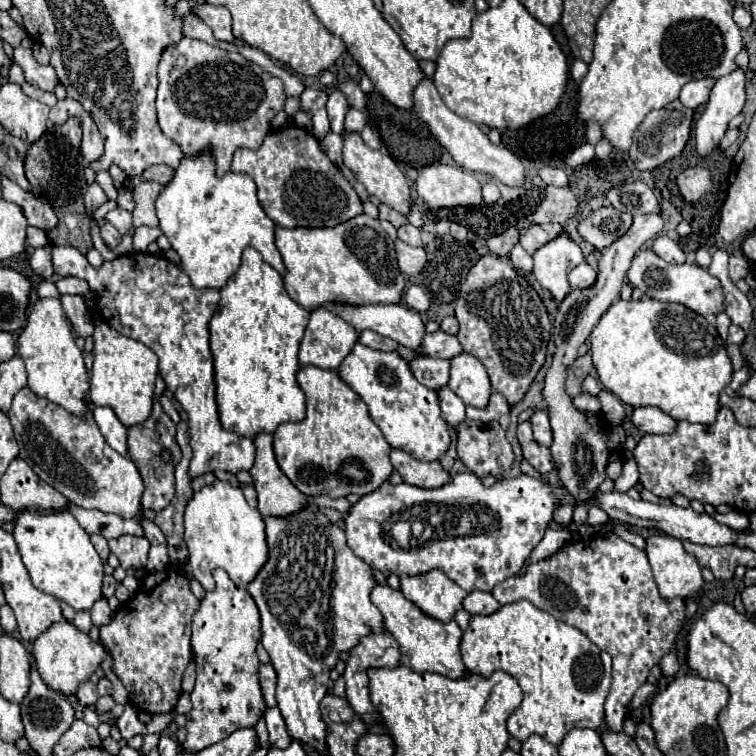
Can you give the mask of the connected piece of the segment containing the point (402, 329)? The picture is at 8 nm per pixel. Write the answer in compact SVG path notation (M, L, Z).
M332 301L332 303L324 303L322 305L324 309L332 311L334 315L342 317L348 325L352 325L358 333L362 333L364 329L370 329L370 331L376 331L380 333L382 337L390 337L394 341L398 341L400 345L404 347L410 347L410 349L416 349L424 337L424 323L422 323L422 317L410 309L410 307L404 307L400 303L394 303L394 305L352 305L352 303L338 303L338 301Z

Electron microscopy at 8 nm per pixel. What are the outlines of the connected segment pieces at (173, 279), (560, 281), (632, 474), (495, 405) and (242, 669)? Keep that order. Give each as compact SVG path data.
M54 247L52 263L58 275L72 275L88 281L96 305L100 299L112 297L114 313L110 313L108 325L126 337L138 339L158 355L160 375L188 415L194 455L190 463L190 477L198 477L214 469L230 473L238 473L240 469L248 471L254 463L254 443L248 437L224 431L214 399L216 389L213 357L208 347L208 321L220 301L218 289L196 289L182 269L168 259L150 253L122 255L118 259L104 261L100 267L92 267L78 249Z
M562 231L556 239L548 241L534 253L534 277L536 281L552 293L556 303L560 303L568 293L568 273L584 261L580 247Z
M632 459L632 461L626 461L626 463L624 463L622 475L616 479L614 489L616 489L616 491L628 491L628 489L634 487L636 483L638 483L638 467L636 467L636 463L634 463L634 459Z
M492 393L490 401L488 401L488 407L484 407L484 409L466 407L466 417L474 419L474 421L494 421L500 415L506 415L508 411L510 411L510 407L508 407L508 401L504 399L504 395Z
M224 569L212 571L216 589L206 591L192 617L192 649L196 663L196 687L190 693L192 711L186 719L188 737L184 751L198 753L232 735L236 729L254 727L264 715L266 703L258 685L256 643L260 639L260 613L250 593L236 585Z

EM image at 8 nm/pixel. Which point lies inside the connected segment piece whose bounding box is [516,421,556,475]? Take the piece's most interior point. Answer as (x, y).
(539, 456)

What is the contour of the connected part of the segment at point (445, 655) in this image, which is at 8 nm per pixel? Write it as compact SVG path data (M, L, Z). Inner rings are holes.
M376 583L370 593L370 599L384 617L384 629L400 645L400 653L402 653L400 663L402 665L410 667L412 671L432 671L432 673L440 673L450 679L458 679L458 677L466 675L466 665L462 663L460 649L458 649L462 629L456 625L456 621L444 623L444 621L438 621L438 619L426 615L410 599L406 599L400 589L392 589L388 585Z

